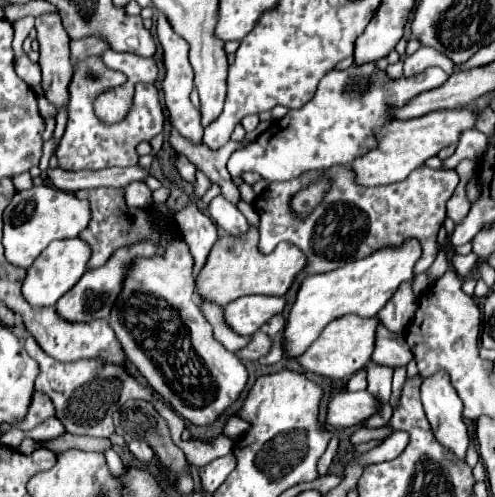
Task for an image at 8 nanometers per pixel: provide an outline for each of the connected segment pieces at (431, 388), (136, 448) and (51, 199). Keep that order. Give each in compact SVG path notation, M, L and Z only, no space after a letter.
M438 371L422 381L422 404L436 439L454 451L458 459L464 459L470 439L462 421L462 401L446 371Z
M132 441L128 447L130 447L130 451L134 453L134 457L136 457L136 459L140 459L142 463L150 463L150 461L154 459L154 451L152 451L152 447L150 447L148 443Z
M34 185L26 191L18 191L10 205L4 209L4 255L8 263L28 269L34 259L58 239L78 237L90 223L90 203L76 199L72 193L58 191L50 185Z

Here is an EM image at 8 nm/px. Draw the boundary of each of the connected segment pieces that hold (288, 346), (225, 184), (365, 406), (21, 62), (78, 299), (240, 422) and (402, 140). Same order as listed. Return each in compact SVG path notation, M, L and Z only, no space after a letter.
M408 239L402 247L384 247L366 259L358 259L346 263L340 269L322 275L308 275L298 293L296 301L288 313L288 325L282 333L282 351L284 357L298 357L302 355L320 335L320 331L334 319L344 315L358 315L358 317L374 317L386 301L394 295L402 281L412 279L414 263L420 257L420 245L414 239Z
M172 129L170 143L172 143L172 147L174 147L178 153L184 153L200 171L204 171L214 183L218 183L220 189L222 189L222 195L224 195L230 203L236 203L236 205L238 205L238 201L240 201L240 191L238 191L238 187L234 185L230 173L228 173L228 169L226 169L226 161L228 161L228 157L230 157L236 149L246 147L252 139L256 139L258 133L260 133L260 129L256 129L256 131L252 131L252 133L246 133L246 137L244 137L242 141L238 141L238 143L236 143L236 141L230 141L230 143L226 143L222 149L212 151L212 149L208 149L204 143L202 143L202 145L192 145L192 143L186 141L184 137L180 137L178 131Z
M340 391L330 399L324 423L332 427L354 427L366 421L378 409L378 401L368 391Z
M22 55L22 57L16 59L16 73L30 87L40 85L40 81L42 81L41 69L38 67L38 63L32 63L27 55Z
M138 243L134 247L118 249L110 257L110 263L106 263L98 269L86 271L86 275L82 275L82 279L66 295L62 295L62 299L58 299L58 303L56 303L58 315L62 319L70 321L70 323L88 323L88 321L94 321L94 319L108 319L110 309L112 309L120 289L122 289L122 281L126 277L126 269L130 267L130 261L136 259L136 257L152 257L158 251L162 251L162 249L154 247L152 243Z
M230 417L230 419L226 421L226 425L224 425L224 433L226 433L230 439L236 439L236 437L240 437L242 433L246 433L248 427L250 427L248 421L244 421L244 419L240 419L240 417Z
M446 109L446 111L432 111L428 115L398 121L392 119L386 125L386 131L378 131L378 147L354 159L348 167L354 171L356 183L362 187L376 187L386 183L396 183L406 179L414 169L422 167L428 157L438 155L438 151L450 143L458 143L460 131L472 129L476 123L476 113L468 109Z

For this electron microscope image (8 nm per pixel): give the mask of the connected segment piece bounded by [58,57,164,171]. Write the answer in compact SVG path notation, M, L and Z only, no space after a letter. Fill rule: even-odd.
M86 57L74 67L74 77L70 81L70 101L68 101L68 125L58 147L58 165L68 171L80 169L106 169L106 167L130 167L138 163L136 145L150 141L164 129L164 109L160 105L160 95L156 85L138 83L132 97L132 107L124 121L116 125L104 125L94 113L94 99L112 87L126 83L126 75L120 71L110 71L98 57ZM88 71L94 71L98 79L88 79Z

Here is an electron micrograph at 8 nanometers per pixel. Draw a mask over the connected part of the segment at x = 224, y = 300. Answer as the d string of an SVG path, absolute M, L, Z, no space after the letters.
M250 227L248 233L242 237L224 235L214 243L206 259L206 265L196 277L196 295L202 301L220 307L244 295L284 295L292 285L296 273L302 271L304 267L306 267L306 257L302 255L302 251L298 251L298 247L290 243L280 243L270 255L260 253L258 229Z

